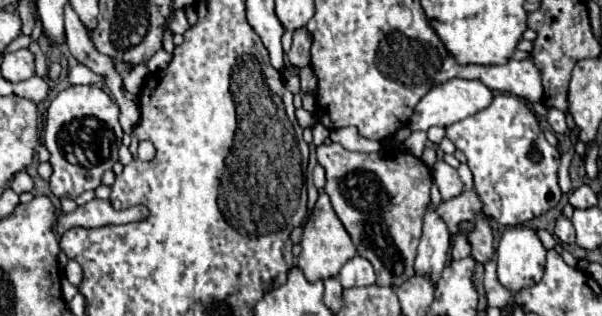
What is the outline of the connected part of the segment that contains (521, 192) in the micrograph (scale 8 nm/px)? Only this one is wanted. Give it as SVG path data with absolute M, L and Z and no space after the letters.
M497 94L489 108L451 124L447 138L467 156L467 166L473 172L475 190L485 204L485 214L499 224L525 224L557 206L561 198L557 184L559 152L545 140L535 114L523 100Z

